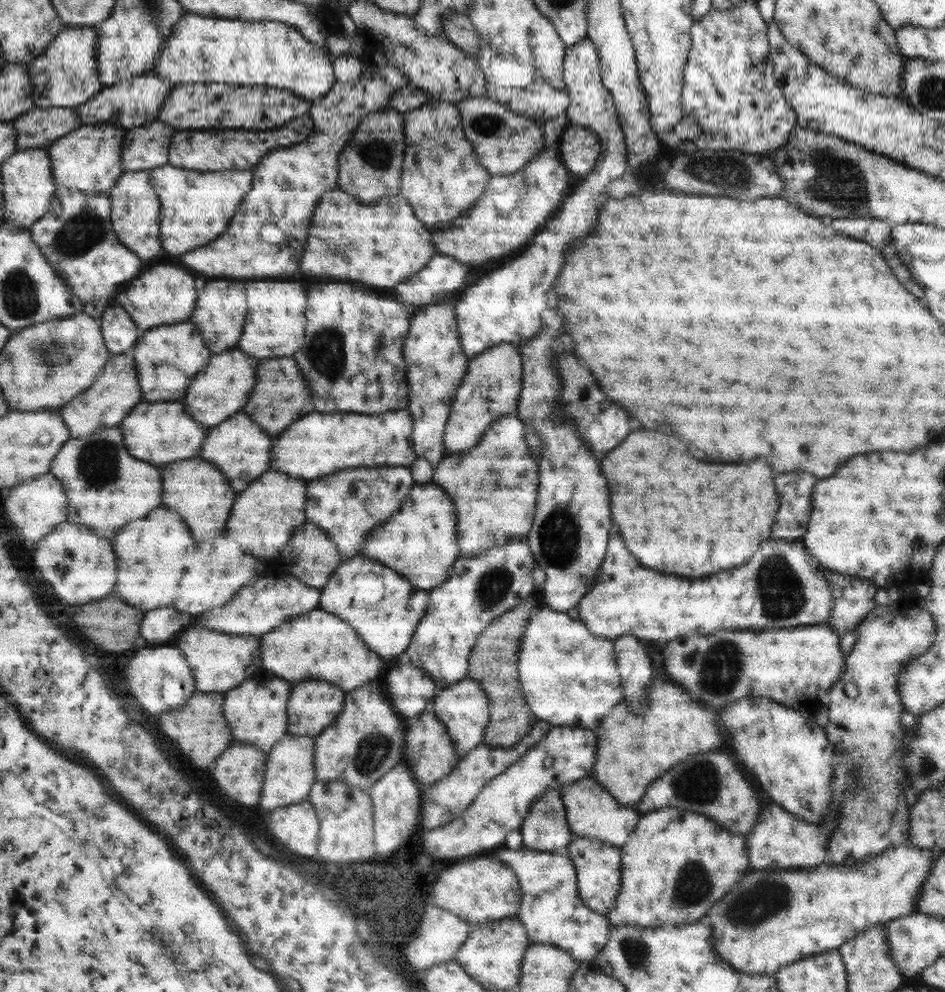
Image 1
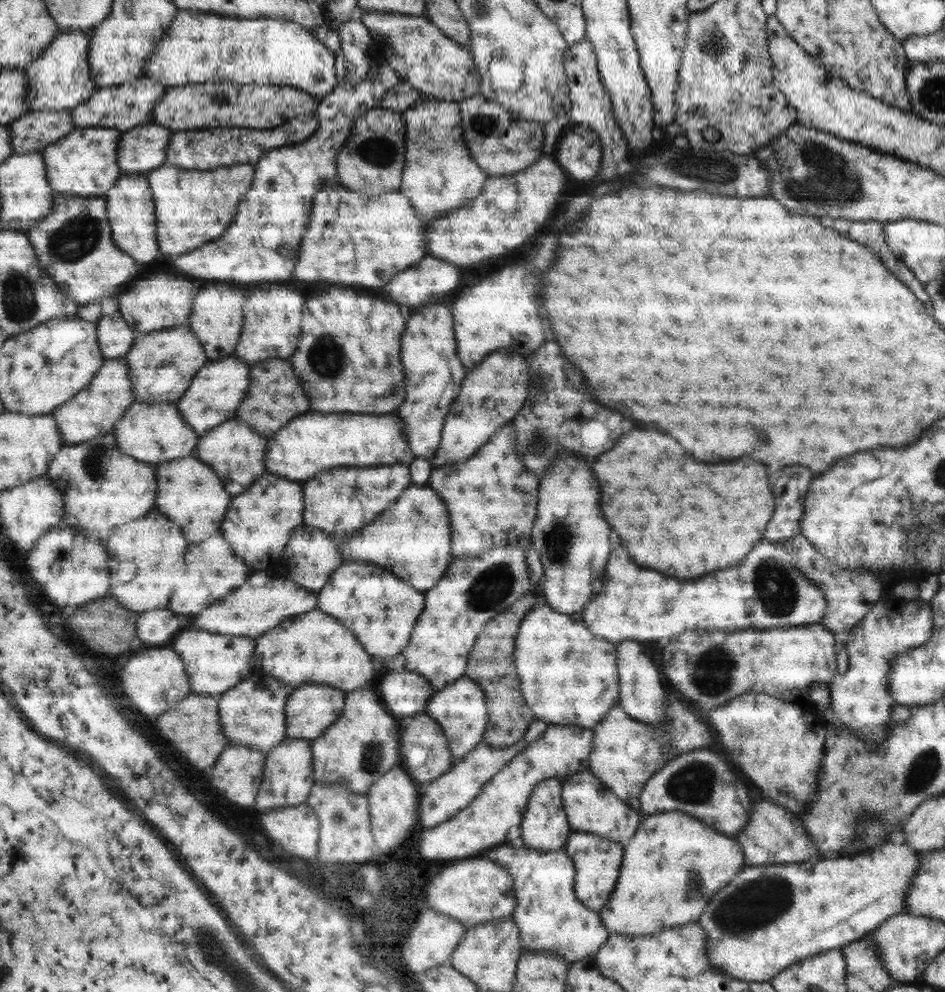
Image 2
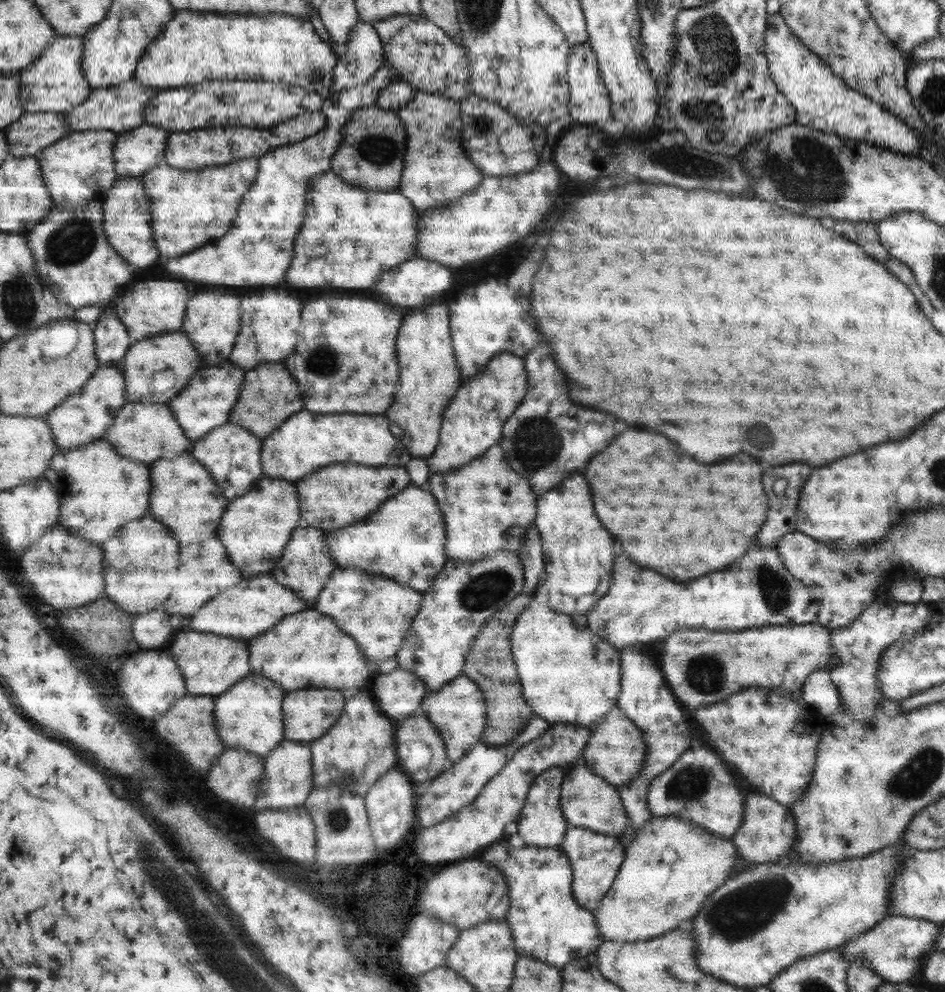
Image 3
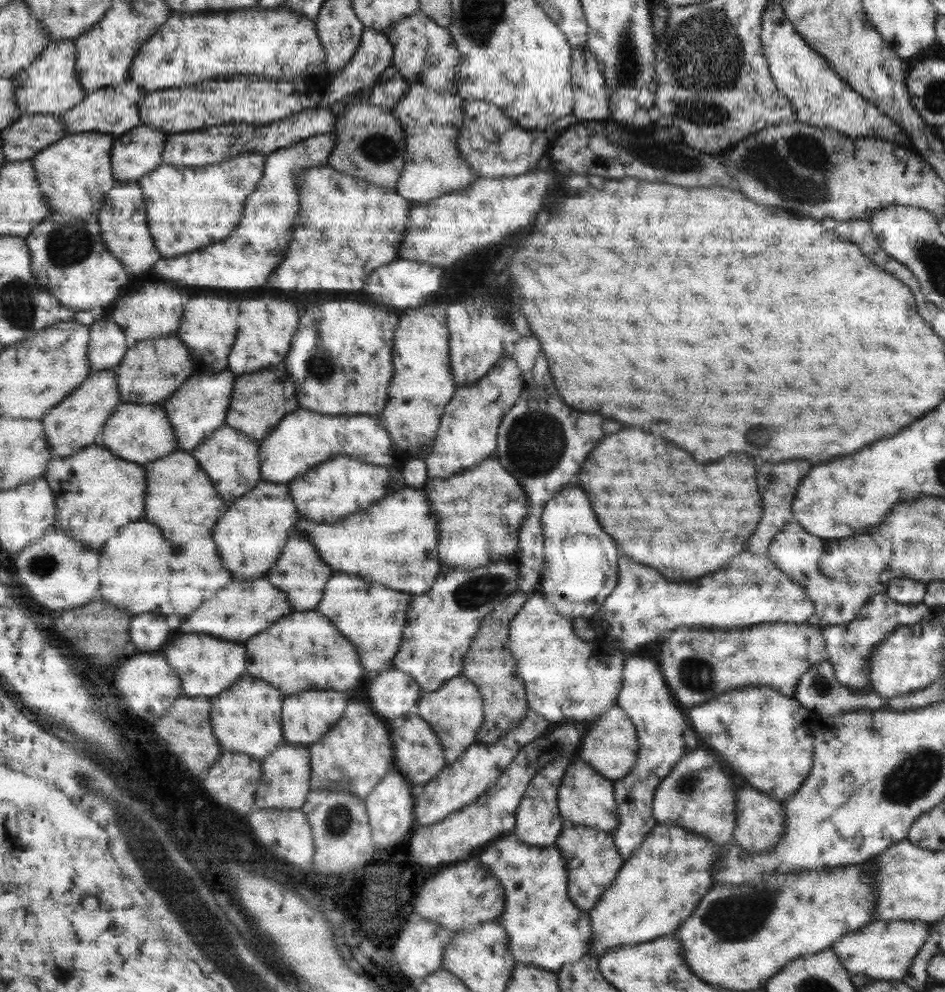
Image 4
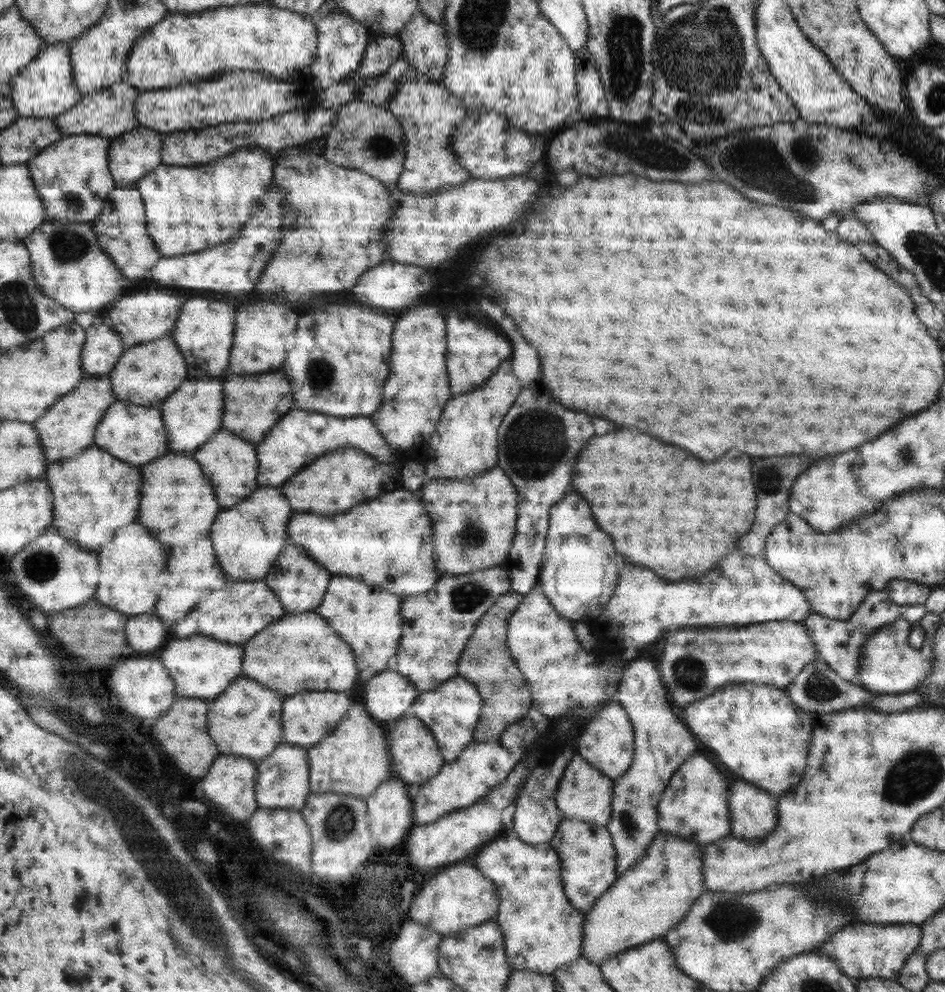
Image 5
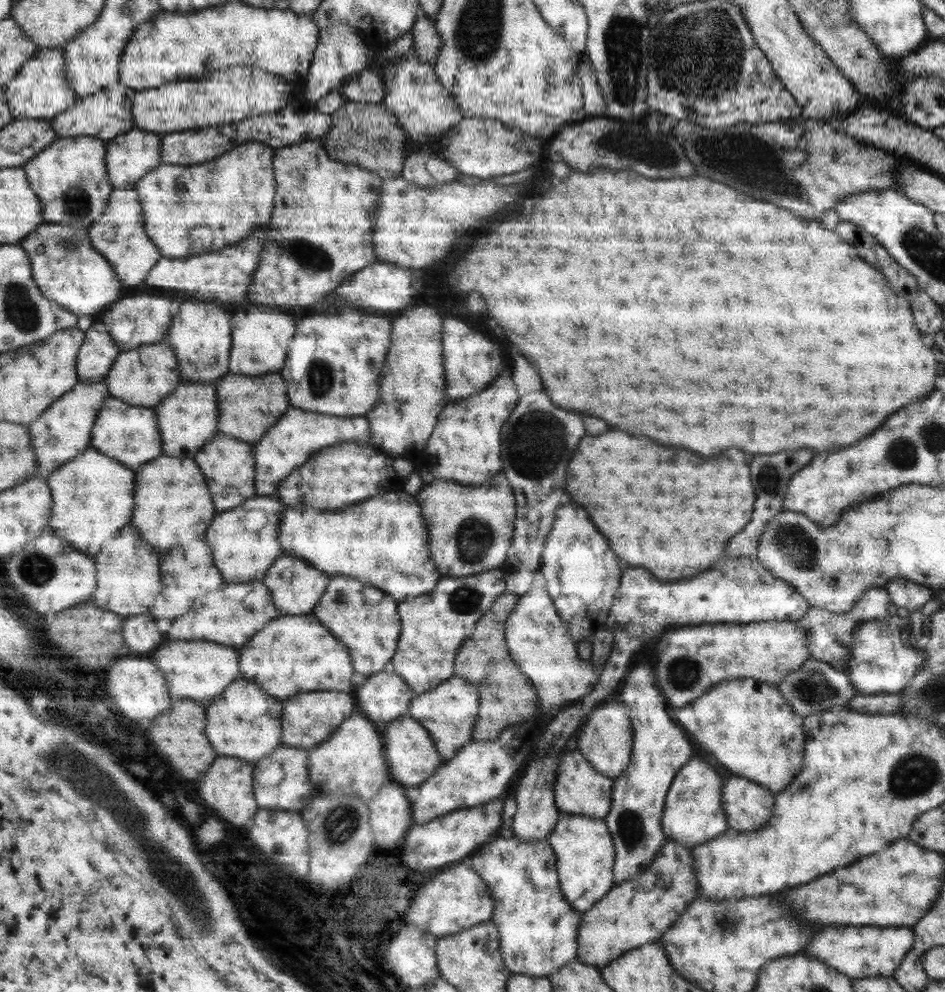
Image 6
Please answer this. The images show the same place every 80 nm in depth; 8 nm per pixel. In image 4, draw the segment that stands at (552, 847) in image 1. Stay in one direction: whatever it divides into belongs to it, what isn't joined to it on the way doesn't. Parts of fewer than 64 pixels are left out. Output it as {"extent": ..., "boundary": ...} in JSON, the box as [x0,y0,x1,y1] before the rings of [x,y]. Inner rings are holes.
{"extent":[512,756,571,847],"boundary":[[[560,756],[549,764],[542,766],[528,782],[525,792],[515,809],[515,824],[512,828],[513,834],[517,835],[521,842],[539,847],[551,847],[555,843],[563,824],[565,824],[559,816],[556,805],[557,791],[565,769],[570,765],[571,761],[571,758]]]}

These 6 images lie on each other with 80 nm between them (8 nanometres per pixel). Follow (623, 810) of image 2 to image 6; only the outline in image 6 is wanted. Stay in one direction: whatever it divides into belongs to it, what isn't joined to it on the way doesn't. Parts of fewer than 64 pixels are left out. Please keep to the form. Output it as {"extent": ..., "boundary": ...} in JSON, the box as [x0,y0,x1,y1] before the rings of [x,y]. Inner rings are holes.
{"extent":[554,749,612,819],"boundary":[[[576,749],[560,756],[554,780],[554,805],[561,813],[603,819],[610,809],[612,779],[599,774]]]}

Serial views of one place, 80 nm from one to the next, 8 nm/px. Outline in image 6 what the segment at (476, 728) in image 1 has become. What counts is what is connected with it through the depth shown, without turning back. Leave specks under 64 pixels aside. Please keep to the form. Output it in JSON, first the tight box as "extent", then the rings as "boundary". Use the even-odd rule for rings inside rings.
{"extent":[406,675,478,760],"boundary":[[[451,675],[433,690],[411,698],[406,712],[427,732],[441,760],[450,759],[464,744],[471,741],[471,728],[478,712],[477,690],[463,678]]]}

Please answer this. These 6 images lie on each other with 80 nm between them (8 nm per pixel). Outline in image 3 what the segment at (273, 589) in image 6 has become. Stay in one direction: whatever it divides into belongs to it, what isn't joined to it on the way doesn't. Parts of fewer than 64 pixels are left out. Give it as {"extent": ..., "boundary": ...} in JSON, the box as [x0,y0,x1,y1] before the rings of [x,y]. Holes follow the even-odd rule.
{"extent":[273,524,336,606],"boundary":[[[300,524],[290,534],[289,540],[285,543],[281,556],[273,569],[273,580],[285,585],[293,591],[293,594],[300,596],[309,606],[315,604],[319,591],[323,588],[331,571],[336,567],[330,559],[322,530]]]}

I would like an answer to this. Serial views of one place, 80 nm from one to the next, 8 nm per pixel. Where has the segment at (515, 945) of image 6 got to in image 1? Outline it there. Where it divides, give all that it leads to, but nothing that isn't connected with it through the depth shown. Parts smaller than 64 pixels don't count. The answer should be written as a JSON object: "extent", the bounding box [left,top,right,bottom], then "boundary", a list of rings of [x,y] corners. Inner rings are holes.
{"extent":[491,846,611,963],"boundary":[[[503,846],[501,849],[495,850],[491,856],[506,864],[507,868],[510,868],[517,877],[521,898],[514,918],[523,925],[528,938],[528,945],[535,941],[552,944],[566,952],[567,956],[577,963],[596,959],[597,953],[607,942],[611,926],[604,915],[589,910],[577,896],[576,872],[566,853],[539,853],[525,846],[518,849],[509,849]]]}

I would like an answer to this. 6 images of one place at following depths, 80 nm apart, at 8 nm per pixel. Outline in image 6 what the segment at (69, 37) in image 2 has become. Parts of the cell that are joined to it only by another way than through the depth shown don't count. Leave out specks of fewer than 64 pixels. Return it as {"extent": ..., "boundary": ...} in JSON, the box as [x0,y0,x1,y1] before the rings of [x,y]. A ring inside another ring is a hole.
{"extent":[4,48,77,120],"boundary":[[[60,48],[39,49],[4,85],[6,96],[13,120],[44,119],[49,120],[69,108],[77,96],[65,80],[65,63]]]}

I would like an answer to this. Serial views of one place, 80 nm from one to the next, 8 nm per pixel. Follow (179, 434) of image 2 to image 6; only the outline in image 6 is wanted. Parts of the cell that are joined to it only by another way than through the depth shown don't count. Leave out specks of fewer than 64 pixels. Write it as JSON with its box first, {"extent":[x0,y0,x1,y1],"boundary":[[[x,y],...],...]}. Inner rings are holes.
{"extent":[89,395,162,471],"boundary":[[[108,395],[93,421],[89,446],[129,470],[136,471],[143,463],[162,454],[159,433],[152,409],[140,408],[138,405],[126,406],[122,400]]]}

